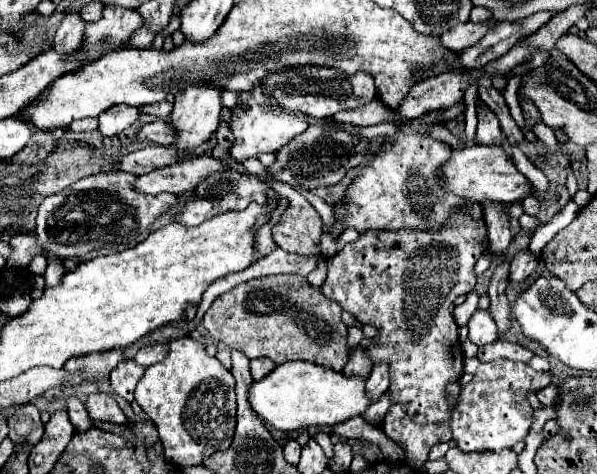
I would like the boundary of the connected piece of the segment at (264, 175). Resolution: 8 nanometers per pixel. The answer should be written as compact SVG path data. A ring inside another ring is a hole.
M248 159L243 162L242 165L250 174L259 176L263 183L269 183L271 189L275 189L279 195L283 195L283 197L289 201L289 207L285 209L281 221L273 227L273 241L275 241L281 249L285 249L285 251L289 251L289 253L299 253L299 255L313 255L313 257L317 257L317 267L307 275L307 279L309 279L309 283L311 283L313 287L321 287L323 281L325 281L325 275L327 275L327 265L325 265L325 257L321 255L321 249L319 249L319 239L321 239L321 233L323 233L323 229L321 229L323 223L321 223L319 213L309 205L309 201L307 201L299 191L295 191L295 189L289 187L287 183L277 183L273 177L269 177L266 167L261 164L258 159Z

